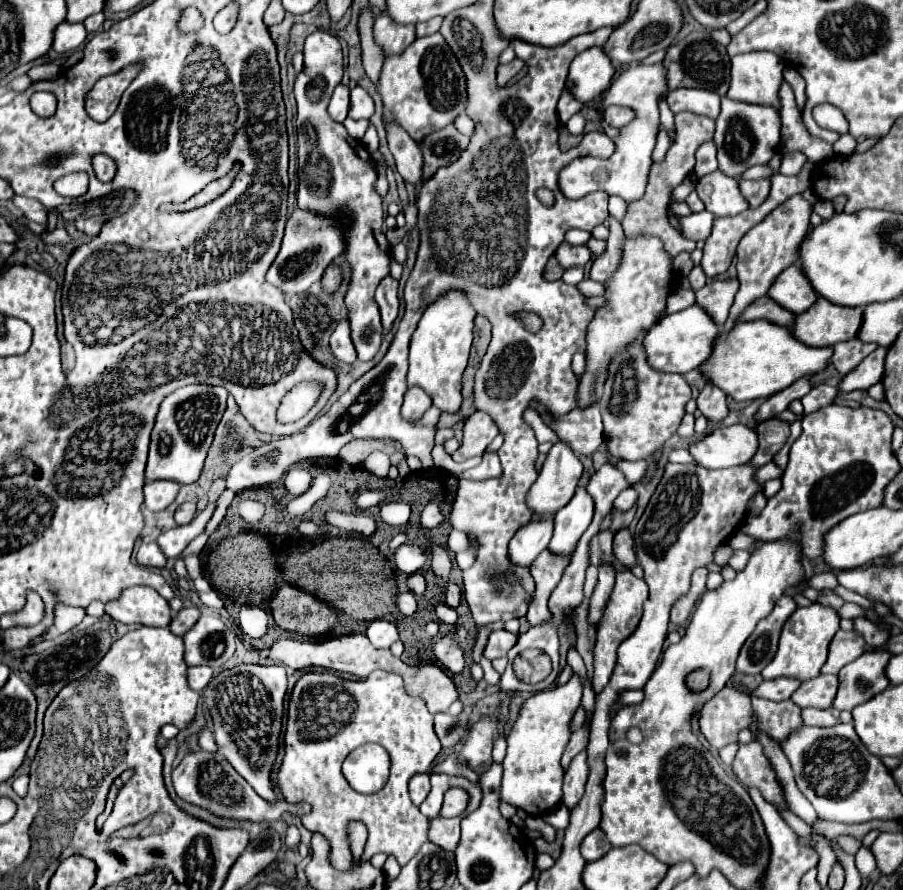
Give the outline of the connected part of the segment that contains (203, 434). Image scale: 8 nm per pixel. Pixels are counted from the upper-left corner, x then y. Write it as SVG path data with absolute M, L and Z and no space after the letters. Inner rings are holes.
M190 384L162 400L152 430L146 480L176 480L180 484L190 484L200 478L214 430L226 410L226 394L224 386Z

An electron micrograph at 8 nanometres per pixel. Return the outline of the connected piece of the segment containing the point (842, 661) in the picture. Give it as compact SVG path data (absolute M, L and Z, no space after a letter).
M838 630L830 642L828 660L822 666L824 674L838 674L846 664L854 662L864 652L866 642L856 632Z

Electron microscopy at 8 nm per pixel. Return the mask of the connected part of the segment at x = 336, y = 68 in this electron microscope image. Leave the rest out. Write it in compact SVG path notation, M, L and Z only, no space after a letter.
M328 32L310 34L304 44L304 72L298 74L296 84L294 84L294 94L296 94L296 102L298 102L296 128L298 128L298 156L300 156L298 206L302 210L312 210L316 214L352 214L352 230L348 230L348 246L344 246L344 256L346 256L346 262L350 264L352 276L348 282L348 292L344 296L344 302L348 308L348 322L350 322L350 330L352 330L352 342L358 352L358 360L368 362L378 352L380 340L382 340L380 310L374 300L374 290L380 284L380 280L390 274L390 270L388 270L390 244L388 244L384 230L382 230L382 224L384 224L382 198L374 192L374 182L378 178L378 174L374 172L376 170L374 158L370 156L370 152L366 150L366 146L360 140L354 140L346 132L346 128L342 124L334 122L328 114L328 102L330 102L334 88L342 80L342 72L344 72L344 64L342 64L342 48L340 48L338 38Z

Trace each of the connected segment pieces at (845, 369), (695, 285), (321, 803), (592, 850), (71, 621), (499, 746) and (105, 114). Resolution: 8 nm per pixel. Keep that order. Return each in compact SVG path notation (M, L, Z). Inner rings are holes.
M858 338L848 340L848 342L838 342L834 346L834 356L832 356L832 364L836 366L836 370L840 372L840 376L846 376L848 372L852 372L870 352L874 352L878 346L876 344L864 344Z
M694 266L692 272L688 274L688 280L690 280L690 284L692 284L692 290L696 292L696 290L700 290L700 288L706 284L706 274L702 272L700 266Z
M376 670L366 680L352 682L332 672L324 672L324 674L308 672L298 680L290 698L288 726L286 726L286 756L278 772L278 782L280 782L280 788L284 788L284 796L288 802L306 800L312 804L312 812L308 816L302 816L302 824L308 830L320 832L330 840L332 864L338 870L346 870L352 864L350 842L348 842L350 820L358 820L368 828L368 840L362 856L364 860L370 860L374 854L382 852L386 856L396 856L398 862L404 866L418 854L420 846L426 842L426 836L428 836L428 818L424 818L422 812L412 804L408 796L408 782L414 774L420 774L424 772L424 768L430 768L430 764L434 762L434 756L438 754L440 754L440 740L436 738L432 728L432 714L428 712L422 698L410 698L406 694L400 676L392 672ZM366 742L382 744L388 750L392 760L390 780L376 794L356 792L342 774L342 762L348 756L348 752L352 752L354 748Z
M600 828L592 830L592 834L588 834L588 836L584 838L582 846L580 846L582 856L584 856L588 862L590 862L590 860L598 860L598 858L604 856L610 848L612 848L612 844L608 842L606 834L604 834Z
M56 604L54 610L54 624L52 628L44 634L46 640L54 640L56 636L72 630L74 626L78 626L84 618L84 608L64 608L64 604Z
M498 736L494 742L494 748L492 751L493 761L502 764L506 755L507 743L505 736Z
M132 64L126 66L126 70L120 70L118 74L98 80L96 86L86 96L86 110L90 118L94 118L96 122L106 122L116 112L120 96L138 76L138 72L140 72L140 64Z

